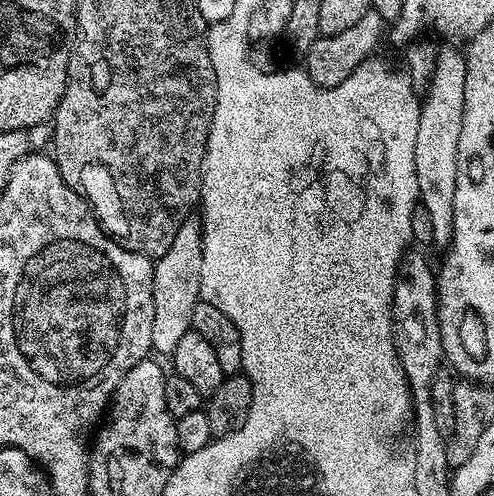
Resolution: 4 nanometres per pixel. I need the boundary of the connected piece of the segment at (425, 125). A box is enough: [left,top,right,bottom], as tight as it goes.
[414,49,466,247]

